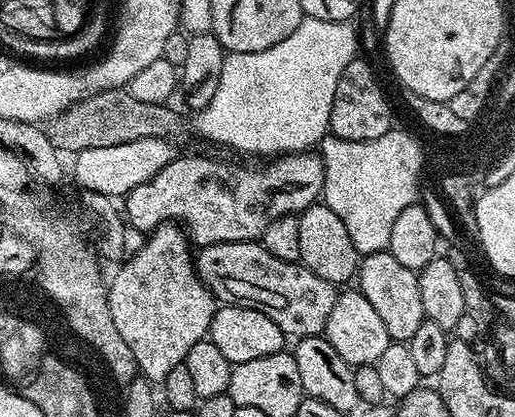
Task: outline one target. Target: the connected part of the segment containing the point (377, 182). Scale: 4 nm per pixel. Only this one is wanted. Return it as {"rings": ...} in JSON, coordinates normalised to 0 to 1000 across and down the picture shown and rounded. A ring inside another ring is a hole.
{"rings":[[[763,305],[732,333],[680,338],[635,324],[616,350],[627,381],[625,489],[639,496],[670,535],[685,592],[699,612],[742,607],[751,597],[763,535],[786,496],[808,489],[814,463],[814,422],[825,388],[798,319]]]}

